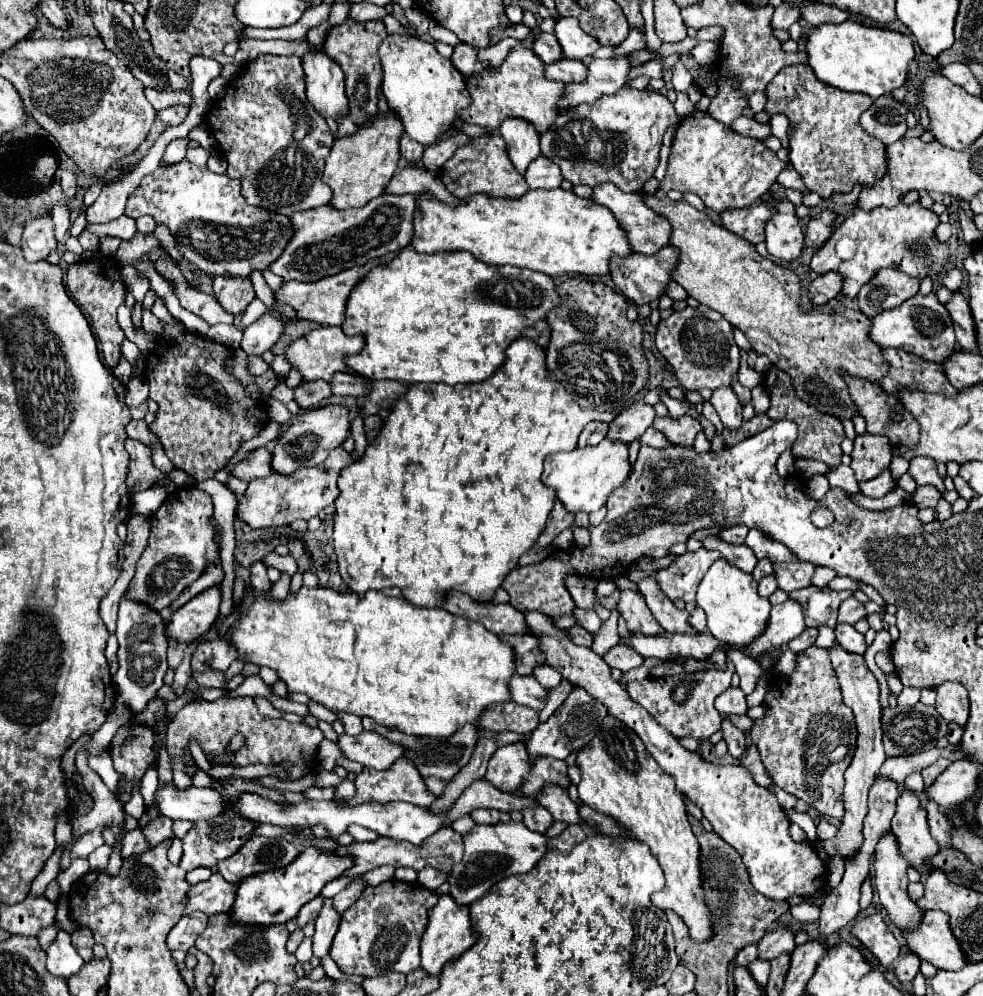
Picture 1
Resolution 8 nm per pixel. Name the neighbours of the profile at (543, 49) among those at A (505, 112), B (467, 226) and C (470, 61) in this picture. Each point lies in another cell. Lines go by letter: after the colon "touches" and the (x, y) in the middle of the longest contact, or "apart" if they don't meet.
A: touches (538, 56)
B: apart
C: apart

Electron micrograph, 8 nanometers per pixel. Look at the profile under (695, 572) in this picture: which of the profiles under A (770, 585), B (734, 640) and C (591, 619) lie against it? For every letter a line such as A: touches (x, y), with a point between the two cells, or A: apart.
A: apart
B: touches (703, 576)
C: apart

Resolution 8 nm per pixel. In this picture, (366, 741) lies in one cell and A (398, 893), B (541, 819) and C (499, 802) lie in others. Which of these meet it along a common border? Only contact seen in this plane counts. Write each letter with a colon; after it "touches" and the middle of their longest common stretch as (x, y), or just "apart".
A: apart
B: apart
C: apart

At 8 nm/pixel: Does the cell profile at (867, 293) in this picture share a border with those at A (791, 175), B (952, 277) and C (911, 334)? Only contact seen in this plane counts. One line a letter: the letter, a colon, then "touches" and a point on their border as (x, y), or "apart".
A: apart
B: apart
C: touches (896, 306)

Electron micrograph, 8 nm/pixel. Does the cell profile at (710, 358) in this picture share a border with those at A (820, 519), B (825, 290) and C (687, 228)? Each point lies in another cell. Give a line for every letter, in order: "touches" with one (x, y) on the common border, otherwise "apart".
A: apart
B: apart
C: touches (718, 312)

